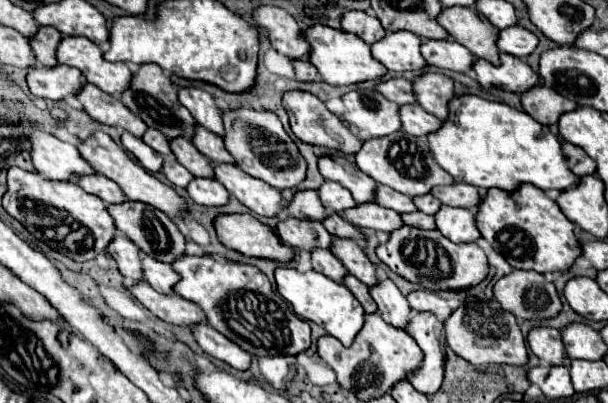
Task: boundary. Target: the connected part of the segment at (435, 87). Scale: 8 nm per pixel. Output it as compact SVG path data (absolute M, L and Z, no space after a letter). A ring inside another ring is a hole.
M427 72L413 78L417 104L439 120L447 118L447 102L453 98L453 80L441 72Z

